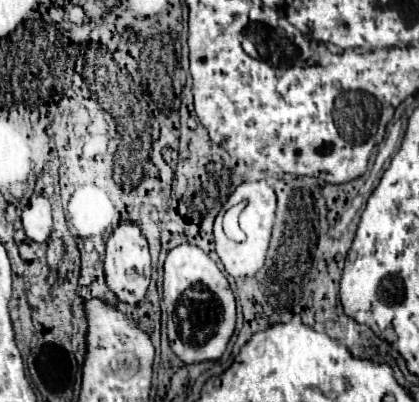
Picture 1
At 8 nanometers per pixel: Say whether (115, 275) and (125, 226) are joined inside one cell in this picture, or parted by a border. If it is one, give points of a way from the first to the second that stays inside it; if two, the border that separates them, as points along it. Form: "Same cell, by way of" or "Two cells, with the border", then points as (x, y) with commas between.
Same cell, by way of (123, 256)

